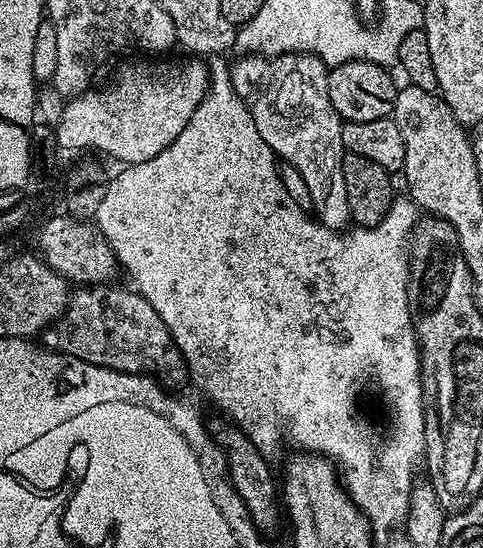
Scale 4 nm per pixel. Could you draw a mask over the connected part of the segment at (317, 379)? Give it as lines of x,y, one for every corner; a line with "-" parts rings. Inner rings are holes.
215,65
209,66
208,96
198,105
198,109
194,111
194,117
190,117
186,129
182,129
182,133
178,133
178,137
174,137
174,141
169,147
162,149
162,153
158,153
158,157
150,157
150,161
125,166
113,179
111,176
107,180
106,197
102,197
102,205
98,205
98,213
94,217
95,226
99,227
100,232
106,237
110,249
116,255
117,264
123,270
124,267
128,270
129,277
136,282
133,283
135,290
139,291
143,299
150,301
150,305
154,305
158,317
162,317
163,322
168,317
170,317
170,321
172,319
176,321
176,317
180,317
180,321
182,321
180,325
172,325
172,328
170,325
166,325
168,332
174,336
176,345
184,343
184,347
188,347
188,351
192,351
192,347
200,347
200,343
204,343
204,339
228,339
228,335
260,335
260,371
268,371
268,376
264,375
264,379
256,379
258,377
256,371
254,371
254,375
252,375
252,371
238,371
238,379
232,383
226,377
216,379
216,383
214,383
216,393
212,393
210,389
206,389
200,383
192,383
195,392
198,392
212,405
218,405
228,413
231,422
240,428
247,439
266,457
272,456
271,454
279,449
280,442
287,440
301,452
322,454
334,460
339,467
345,491
355,501
356,507
367,515
373,532
388,531
391,527
399,528
409,513
410,493
416,483
414,480
416,465
419,461
421,464
423,457
427,454
426,389
422,378
419,343
416,339
416,331
412,327
412,307
408,303
410,240
418,223
418,208
411,198
396,197
393,198
392,208
388,210
386,217
377,227
353,226
347,233
323,227
305,208
300,207
289,193
286,193
286,185
282,185
276,154
272,152
270,145
262,143
262,133
258,133
258,125
254,125
254,117
242,113
242,104
239,99
232,97
227,103
222,96
216,95
220,91
219,75
220,71
-
168,275
184,275
182,279
170,277
170,281
174,279
174,281
184,283
182,285
184,291
180,293
180,299
168,301
168,297
166,297
168,291
164,287
164,285
168,285
-
280,379
288,379
288,383
292,383
292,391
288,391
288,387
272,385
272,383
280,383
-
370,383
382,391
382,399
388,409
388,429
384,435
378,428
373,428
366,420
358,417
358,395
-
288,395
292,395
292,399
296,399
296,403
304,403
304,405
300,405
300,409
316,433
300,435
300,433
296,433
296,425
288,425
290,423

